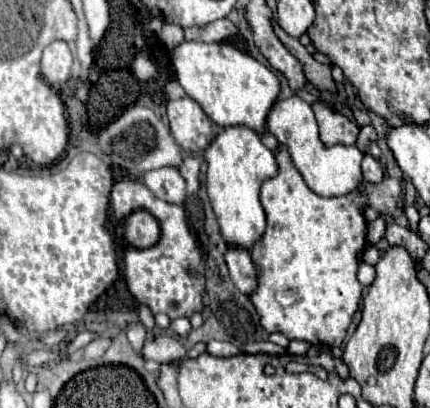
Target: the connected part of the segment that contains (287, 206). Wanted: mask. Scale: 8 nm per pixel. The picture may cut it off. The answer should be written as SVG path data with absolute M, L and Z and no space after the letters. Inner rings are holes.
M280 145L280 151L276 153L276 161L280 167L280 173L266 181L260 191L262 207L266 211L268 227L262 239L254 245L252 259L258 271L258 291L250 297L258 315L260 323L268 333L284 333L290 341L308 341L308 343L324 343L324 345L336 345L340 347L346 335L346 329L352 323L352 317L358 309L358 303L362 301L362 285L356 279L360 251L366 243L366 219L364 219L364 197L358 191L326 199L320 195L314 195L294 167L290 153L286 147Z

